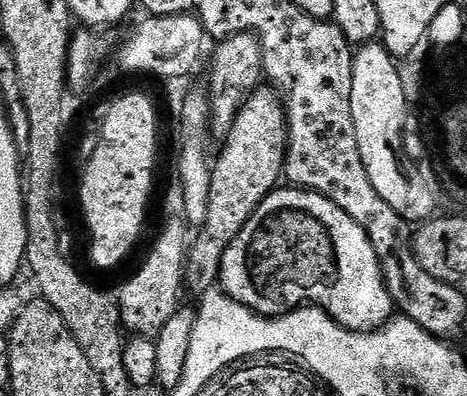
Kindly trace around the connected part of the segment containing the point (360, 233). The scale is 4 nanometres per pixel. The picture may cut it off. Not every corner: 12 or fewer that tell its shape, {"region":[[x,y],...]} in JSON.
{"region":[[279,186],[221,258],[259,316],[322,308],[354,332],[393,316],[366,230]]}

